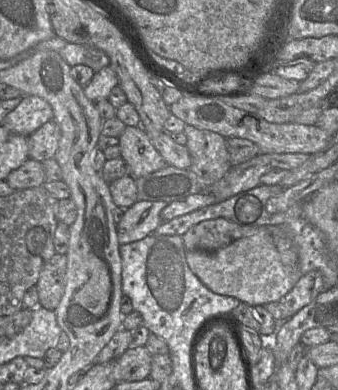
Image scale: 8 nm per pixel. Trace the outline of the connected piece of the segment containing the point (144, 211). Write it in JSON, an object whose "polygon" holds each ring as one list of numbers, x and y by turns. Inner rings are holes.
{"polygon":[[136,201,125,209,125,213,116,224,119,244,141,240,153,233,162,223,161,211,167,206,163,201]]}

